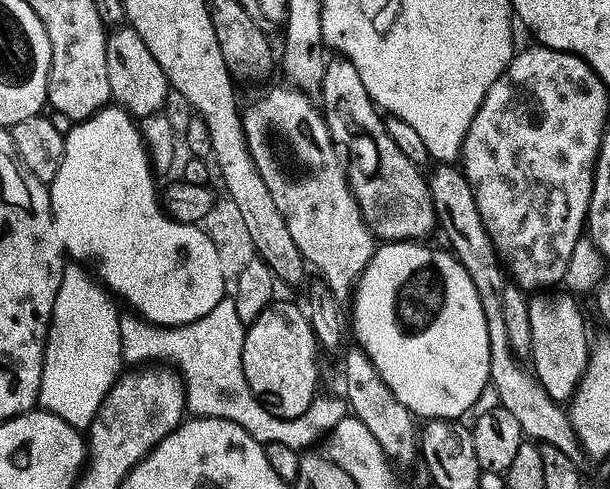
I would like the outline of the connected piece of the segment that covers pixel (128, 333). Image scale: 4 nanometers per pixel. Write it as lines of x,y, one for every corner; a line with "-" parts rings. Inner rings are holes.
233,298
223,299
212,313
208,313
208,317
183,327
157,327
139,316
127,316
121,318
123,362
131,367
159,363
177,371
186,389
186,405
191,416
232,421
258,443
284,445
299,453
321,444
333,433
336,425
345,423
348,418
345,398
333,399
326,394
314,400
304,417
281,419
268,413
244,377
244,341
248,327
240,321

